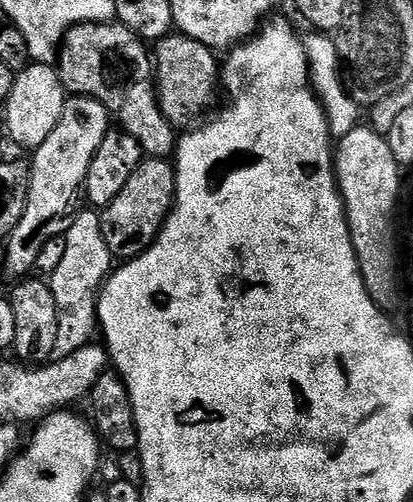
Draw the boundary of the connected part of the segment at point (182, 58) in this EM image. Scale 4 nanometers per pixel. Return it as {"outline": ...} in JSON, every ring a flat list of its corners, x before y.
{"outline":[[169,34,164,37,163,40,157,40,154,44,154,67,156,69,156,97,158,98,158,102,160,103,160,109,162,110,162,114,168,121,172,123,173,128,177,130,188,130,193,127,201,119,200,112,204,112,208,107,211,106,212,103,216,100,216,88,218,92,218,85,222,80,222,68,218,63,216,64,216,56,217,53,213,51,213,49,207,48,202,42,198,42,194,38,190,38,189,36,185,36,183,34]]}

